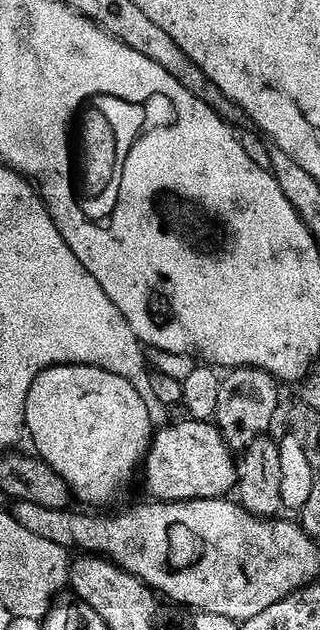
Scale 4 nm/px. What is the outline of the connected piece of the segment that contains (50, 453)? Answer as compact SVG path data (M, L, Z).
M67 365L66 367L52 367L42 373L33 386L32 393L29 395L29 418L27 420L27 431L37 442L35 448L36 454L44 459L46 463L51 465L51 469L55 469L55 473L59 473L67 481L67 485L72 488L74 494L79 498L86 499L89 503L109 503L112 499L117 499L121 495L121 490L132 481L138 478L139 472L142 470L143 464L146 462L150 448L155 440L155 426L153 427L153 415L149 412L150 400L146 398L140 389L135 385L131 385L131 381L127 381L123 377L119 377L115 373L105 371L101 367L88 367L87 365Z

